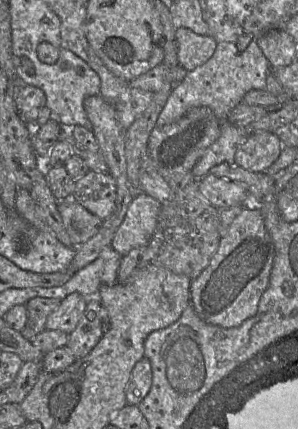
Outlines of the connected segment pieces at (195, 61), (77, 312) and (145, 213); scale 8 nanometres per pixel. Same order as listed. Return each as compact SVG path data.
M178 28L175 38L179 63L187 71L207 62L217 46L212 36L199 35L187 28Z
M72 293L61 300L58 308L46 321L48 330L59 330L70 334L77 327L86 310L86 298L79 293Z
M146 193L135 196L110 247L124 256L134 248L148 246L161 208L162 204Z

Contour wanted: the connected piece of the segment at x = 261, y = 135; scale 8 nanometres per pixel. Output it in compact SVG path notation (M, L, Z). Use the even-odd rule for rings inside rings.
M268 131L249 134L235 154L235 163L251 172L266 172L282 152L279 137Z

